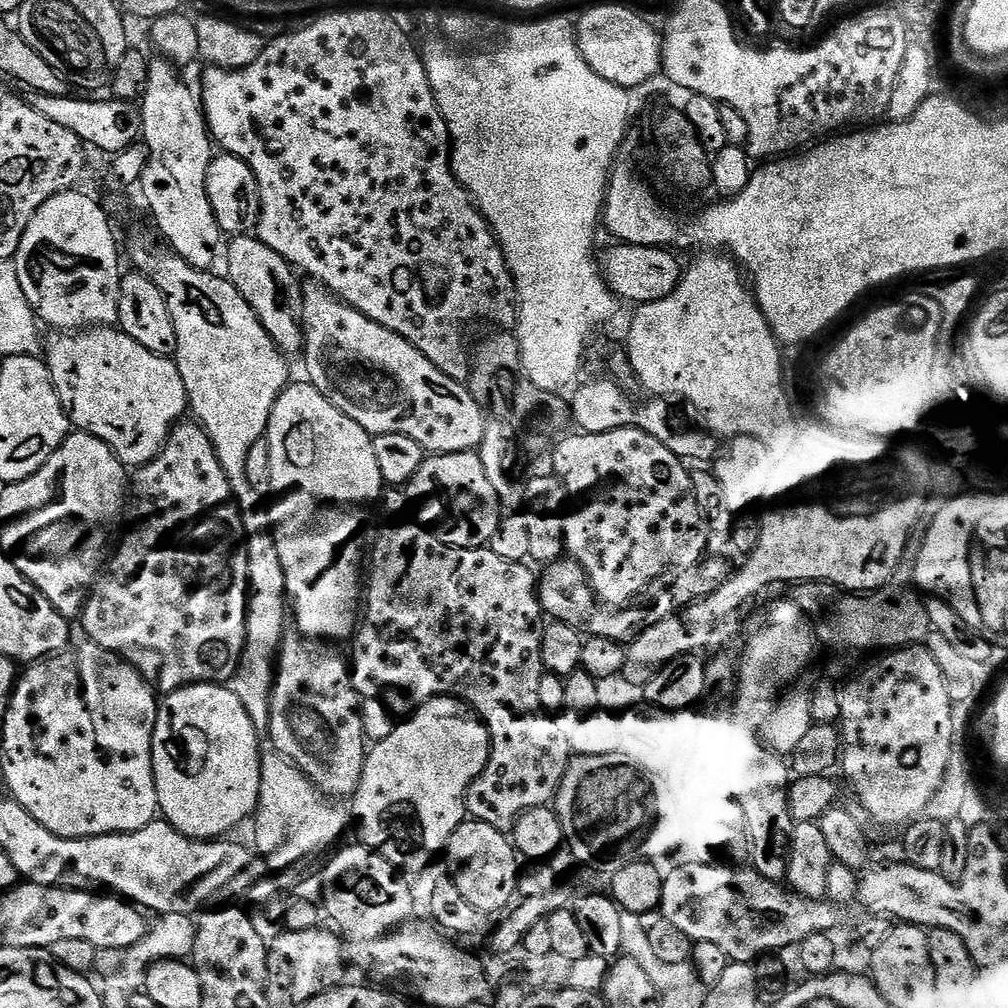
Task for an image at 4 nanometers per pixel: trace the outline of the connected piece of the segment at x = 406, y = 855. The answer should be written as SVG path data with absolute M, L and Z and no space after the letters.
M434 696L423 701L424 704L409 720L404 720L395 725L388 735L377 739L371 747L367 749L364 757L364 764L360 767L360 780L357 781L354 791L351 793L352 800L352 816L356 819L356 832L359 843L365 844L372 852L378 853L382 858L386 858L386 862L403 866L403 864L412 864L424 851L436 852L441 851L442 841L445 839L446 833L449 831L450 825L457 819L456 811L461 811L464 802L464 790L470 779L470 771L468 772L468 764L472 764L476 760L476 755L483 753L486 748L486 733L484 723L475 712L469 710L461 701L454 696Z

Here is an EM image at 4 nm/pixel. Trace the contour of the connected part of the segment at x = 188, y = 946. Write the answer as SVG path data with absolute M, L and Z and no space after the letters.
M172 914L167 917L165 924L157 928L149 927L136 944L128 948L106 948L97 951L95 971L108 972L107 999L123 1001L134 992L141 991L144 983L144 974L153 960L165 958L188 958L192 954L192 939L196 933L193 921L184 914Z

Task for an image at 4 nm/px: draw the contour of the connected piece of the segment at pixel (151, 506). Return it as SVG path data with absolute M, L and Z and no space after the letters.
M176 422L172 424L171 431L167 434L167 439L163 442L163 447L151 461L141 464L139 468L135 469L131 473L130 483L126 488L126 520L128 516L128 533L120 540L120 545L116 548L116 553L108 560L108 569L104 573L95 577L94 583L91 588L88 589L84 598L84 609L80 611L78 617L78 624L84 627L84 632L91 643L102 646L106 650L110 650L114 654L118 654L125 662L130 666L134 666L134 670L138 670L138 674L149 684L155 686L161 693L167 694L175 690L176 688L182 688L186 684L195 684L197 682L212 682L217 679L216 676L219 672L224 672L233 663L234 657L244 651L244 635L246 634L246 614L248 613L248 553L244 550L244 524L240 521L240 510L236 506L236 501L232 498L232 491L230 490L230 482L226 482L226 474L222 474L222 466L218 462L218 458L214 454L214 448L210 442L210 438L204 432L203 428L195 422L189 422L189 424L182 424L183 422Z

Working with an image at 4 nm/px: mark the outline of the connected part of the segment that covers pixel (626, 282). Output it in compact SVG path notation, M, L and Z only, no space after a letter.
M623 242L613 243L613 248L608 248L598 256L600 266L600 276L608 283L608 288L612 291L613 297L629 300L632 306L641 304L649 304L650 302L658 302L662 298L666 298L680 284L682 275L682 264L676 261L676 256L667 247L661 246L642 246L641 244L625 244Z

